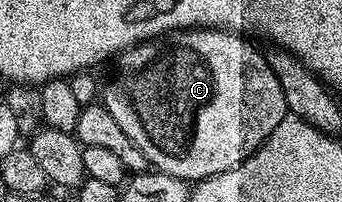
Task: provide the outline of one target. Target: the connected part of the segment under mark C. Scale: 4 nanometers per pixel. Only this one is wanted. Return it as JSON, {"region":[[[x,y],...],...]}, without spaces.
{"region":[[[186,27],[183,31],[169,31],[167,35],[158,35],[155,39],[145,39],[137,43],[135,47],[129,47],[127,51],[115,56],[116,72],[112,80],[102,87],[102,102],[104,107],[118,121],[122,133],[142,149],[142,153],[148,158],[149,164],[155,170],[162,171],[166,175],[173,175],[185,181],[199,181],[209,179],[218,173],[226,173],[226,169],[234,169],[242,161],[246,161],[259,147],[278,129],[278,125],[284,116],[289,114],[286,105],[286,97],[282,97],[282,85],[278,85],[278,77],[274,77],[274,69],[264,60],[263,54],[255,51],[248,43],[249,40],[243,34],[234,31],[221,31],[219,27]]]}

